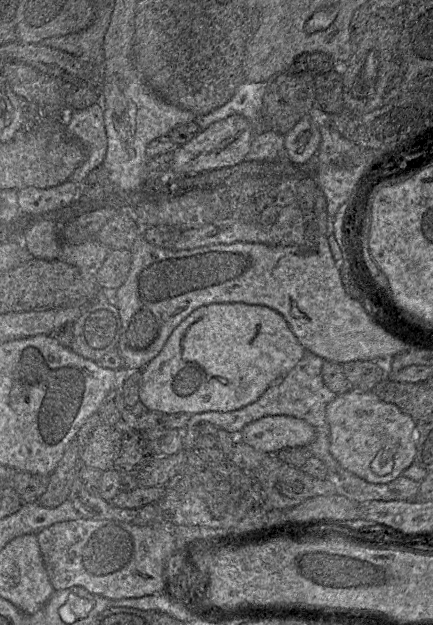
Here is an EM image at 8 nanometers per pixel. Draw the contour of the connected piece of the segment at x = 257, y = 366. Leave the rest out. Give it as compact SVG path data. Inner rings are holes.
M211 303L191 312L171 333L160 353L141 371L139 401L162 414L232 412L255 402L304 356L304 347L284 317L265 305Z

